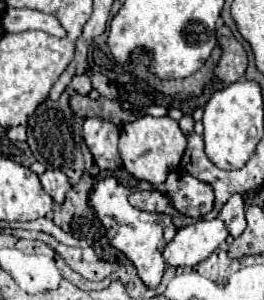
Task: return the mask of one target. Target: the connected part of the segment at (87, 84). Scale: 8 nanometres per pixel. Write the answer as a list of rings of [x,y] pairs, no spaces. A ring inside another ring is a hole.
[[[75,75],[73,81],[71,81],[71,87],[81,93],[81,95],[87,95],[93,87],[91,87],[91,79],[87,75]]]

